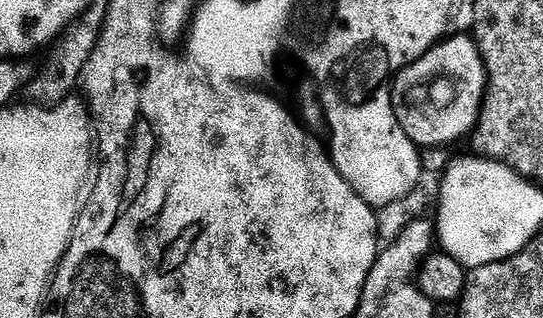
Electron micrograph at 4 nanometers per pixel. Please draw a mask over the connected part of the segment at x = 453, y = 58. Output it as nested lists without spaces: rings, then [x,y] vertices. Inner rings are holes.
[[[452,35],[432,47],[421,59],[404,67],[395,95],[401,127],[405,135],[424,150],[439,146],[451,147],[454,141],[472,136],[473,130],[479,123],[479,112],[483,110],[483,95],[486,91],[487,68],[483,66],[483,57],[479,54],[479,46],[476,45],[474,36]]]

